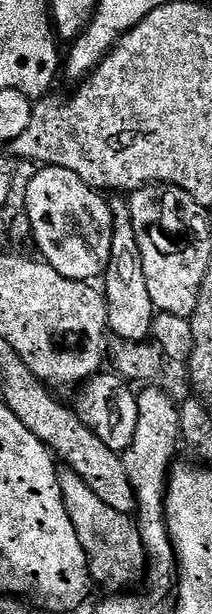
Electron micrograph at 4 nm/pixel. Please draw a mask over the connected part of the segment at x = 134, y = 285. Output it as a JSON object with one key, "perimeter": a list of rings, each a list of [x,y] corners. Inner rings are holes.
{"perimeter":[[[113,198],[109,200],[109,208],[113,211],[111,258],[103,277],[105,302],[109,305],[109,332],[119,340],[145,342],[153,331],[155,309],[147,291],[147,278],[143,275],[143,254],[139,254],[139,242],[135,238],[135,226],[131,226],[128,203],[124,199]]]}

